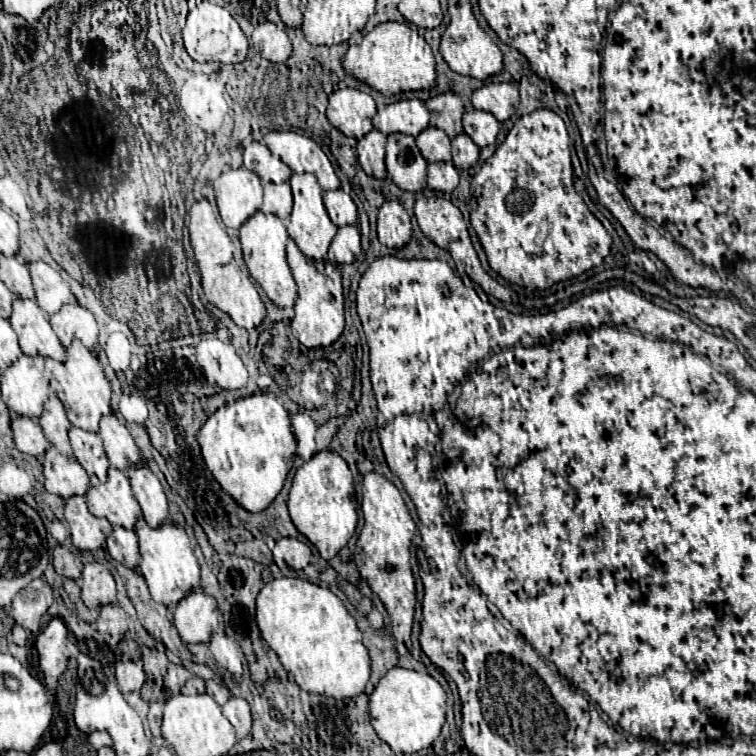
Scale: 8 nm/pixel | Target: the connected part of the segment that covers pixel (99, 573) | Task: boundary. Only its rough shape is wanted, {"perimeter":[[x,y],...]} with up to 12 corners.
{"perimeter":[[85,564],[81,598],[89,610],[115,604],[103,564]]}

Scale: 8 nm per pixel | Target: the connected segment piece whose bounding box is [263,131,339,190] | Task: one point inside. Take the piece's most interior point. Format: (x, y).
(301, 154)

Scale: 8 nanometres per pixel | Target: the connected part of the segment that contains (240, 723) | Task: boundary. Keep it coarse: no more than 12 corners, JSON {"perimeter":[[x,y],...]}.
{"perimeter":[[229,698],[223,716],[239,740],[249,736],[251,712],[243,698]]}

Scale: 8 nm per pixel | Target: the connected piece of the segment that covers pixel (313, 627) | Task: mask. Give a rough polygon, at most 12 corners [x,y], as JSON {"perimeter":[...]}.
{"perimeter":[[267,582],[257,626],[301,690],[355,698],[371,676],[329,588]]}

